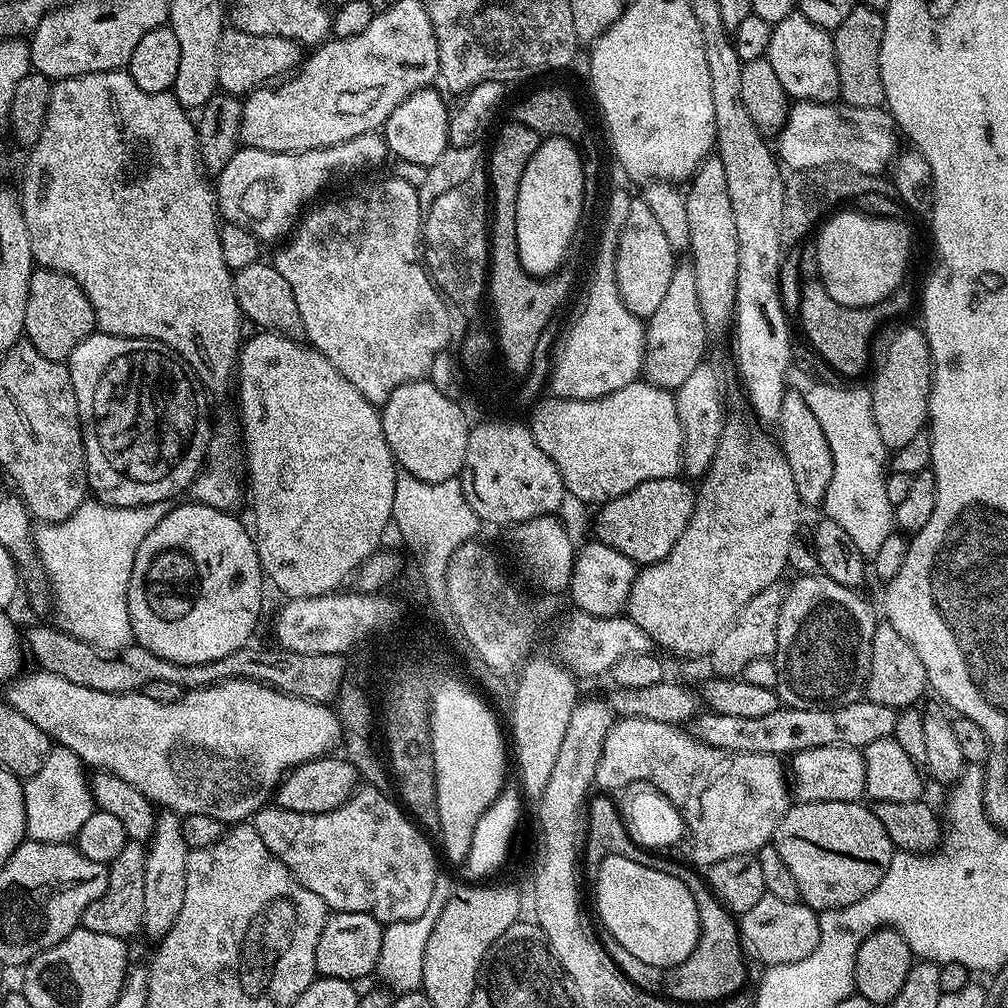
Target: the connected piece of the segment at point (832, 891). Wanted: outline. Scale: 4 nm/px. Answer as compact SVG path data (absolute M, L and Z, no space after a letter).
M796 802L785 812L778 822L776 833L771 843L776 844L776 852L782 863L788 867L792 880L796 883L799 899L814 909L816 913L838 910L842 906L850 906L858 902L858 898L866 898L878 882L882 882L882 874L892 861L894 845L886 834L886 826L878 822L875 811L871 807L863 808L860 802Z

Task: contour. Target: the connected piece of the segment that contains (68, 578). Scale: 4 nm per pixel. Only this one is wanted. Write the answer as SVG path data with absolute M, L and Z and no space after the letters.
M86 502L70 518L57 524L40 524L35 529L36 554L40 557L40 567L50 589L51 599L56 604L59 627L82 642L90 642L95 648L118 650L133 643L130 614L128 613L128 587L130 574L134 570L134 558L138 546L146 539L146 534L162 522L169 505L147 504L137 508L115 508L109 504Z

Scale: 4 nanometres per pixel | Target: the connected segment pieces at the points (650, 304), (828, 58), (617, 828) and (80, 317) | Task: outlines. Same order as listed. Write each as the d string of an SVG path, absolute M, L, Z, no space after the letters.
M642 198L633 199L628 205L626 222L616 248L616 281L622 300L635 316L647 318L658 310L677 263L670 242L666 240L666 230L658 226L658 218L654 218L650 206L646 206Z
M799 10L782 18L782 22L772 25L766 58L778 73L782 90L786 90L786 94L793 101L809 100L815 104L834 104L840 100L832 32L814 26L814 22L810 22L810 18L803 16Z
M608 794L598 795L600 796L596 798L594 796L588 804L587 851L590 850L591 854L596 856L595 858L605 855L629 858L632 862L668 873L674 878L678 878L678 882L682 882L686 886L686 890L690 890L690 894L698 906L700 938L690 954L690 958L686 958L686 962L667 969L663 991L669 992L674 999L681 1000L684 1004L712 1004L715 1000L724 1000L727 996L734 995L743 986L744 979L748 976L747 966L749 967L744 950L740 947L740 929L737 917L720 903L720 899L712 893L707 879L701 873L699 876L696 872L687 872L676 861L664 857L664 854L634 843L625 828L617 801L613 801L608 797L611 795Z
M37 267L30 278L30 298L26 298L24 336L27 343L32 344L42 358L66 362L70 354L74 354L74 346L95 331L94 306L90 306L90 298L86 298L82 286L58 270Z

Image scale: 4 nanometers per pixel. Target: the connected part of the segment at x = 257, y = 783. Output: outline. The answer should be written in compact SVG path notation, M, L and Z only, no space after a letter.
M43 670L35 671L25 671L3 689L3 692L5 691L3 699L7 704L14 706L14 710L18 710L20 714L26 714L26 718L30 718L30 722L34 722L34 726L38 726L38 730L45 732L49 740L61 748L69 748L79 760L84 761L89 769L109 772L126 782L130 782L130 786L134 786L134 790L141 792L145 798L152 801L153 805L169 812L175 812L181 817L190 814L210 814L210 818L218 818L225 822L247 821L273 799L281 780L297 764L321 759L327 753L324 752L327 748L332 748L335 744L337 747L342 736L341 717L337 716L329 705L315 704L309 700L303 700L301 696L288 696L285 692L279 692L269 684L259 684L257 680L224 680L221 684L211 684L205 688L193 688L185 691L179 700L167 704L150 698L143 691L103 692L102 690L90 690L90 686L78 686L78 682L66 682L66 678L58 678L58 674L50 674Z

